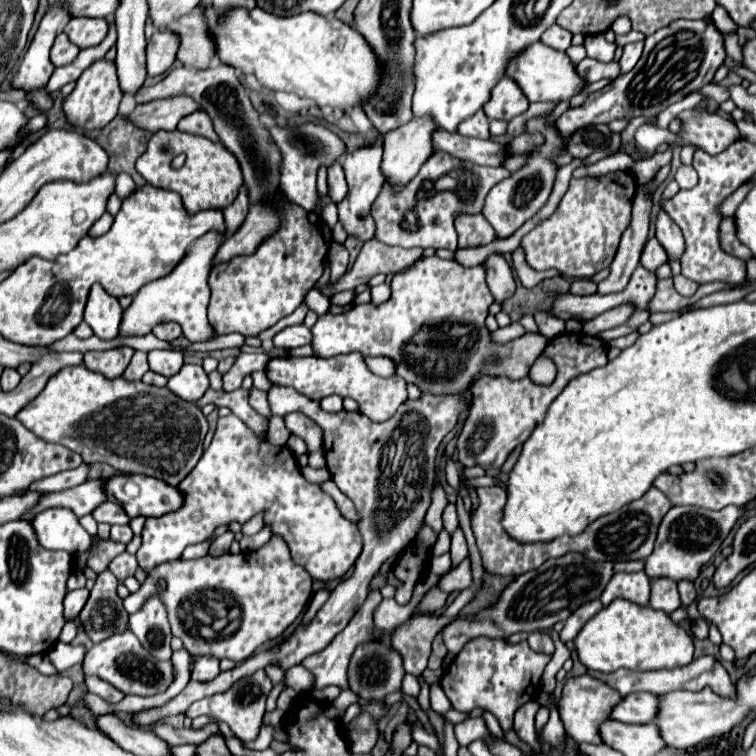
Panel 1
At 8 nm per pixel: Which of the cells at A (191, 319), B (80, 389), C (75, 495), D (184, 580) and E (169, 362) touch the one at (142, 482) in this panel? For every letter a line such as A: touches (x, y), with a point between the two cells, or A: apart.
A: apart
B: touches (153, 477)
C: touches (103, 489)
D: apart
E: apart

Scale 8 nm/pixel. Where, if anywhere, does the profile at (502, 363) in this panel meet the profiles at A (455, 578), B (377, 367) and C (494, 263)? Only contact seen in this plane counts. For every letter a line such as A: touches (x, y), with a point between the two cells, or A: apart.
A: apart
B: touches (385, 357)
C: touches (486, 282)

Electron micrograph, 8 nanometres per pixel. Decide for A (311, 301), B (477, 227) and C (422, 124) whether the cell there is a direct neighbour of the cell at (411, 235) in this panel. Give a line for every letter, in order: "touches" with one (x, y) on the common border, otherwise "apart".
A: apart
B: touches (454, 224)
C: touches (411, 178)

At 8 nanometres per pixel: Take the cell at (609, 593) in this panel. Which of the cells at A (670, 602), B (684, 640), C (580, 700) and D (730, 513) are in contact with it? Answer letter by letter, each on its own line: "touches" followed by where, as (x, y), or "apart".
A: touches (650, 592)
B: touches (626, 599)
C: apart
D: touches (647, 575)

